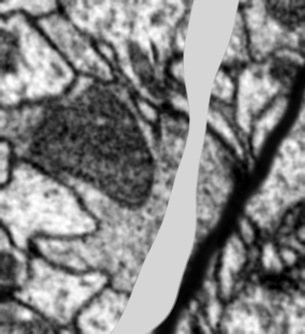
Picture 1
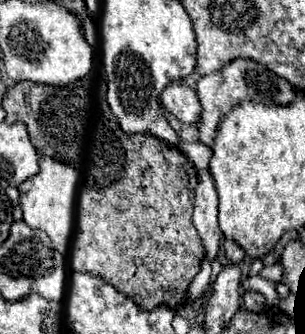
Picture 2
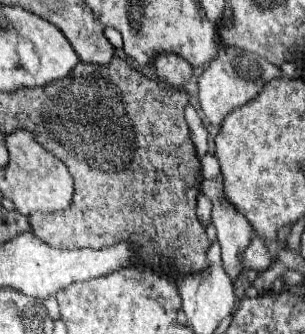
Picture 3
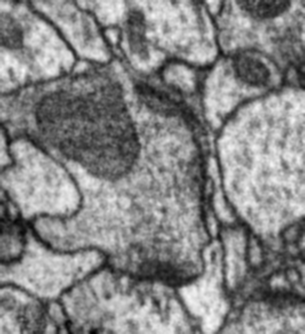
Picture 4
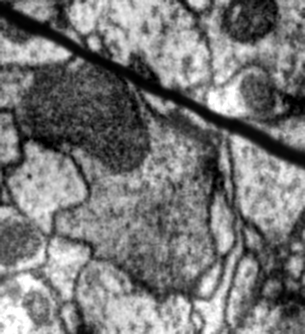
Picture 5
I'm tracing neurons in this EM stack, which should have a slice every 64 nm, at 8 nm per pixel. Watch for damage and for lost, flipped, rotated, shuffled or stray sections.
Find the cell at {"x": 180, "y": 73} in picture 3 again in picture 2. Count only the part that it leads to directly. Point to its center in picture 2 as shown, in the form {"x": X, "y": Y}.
{"x": 179, "y": 98}

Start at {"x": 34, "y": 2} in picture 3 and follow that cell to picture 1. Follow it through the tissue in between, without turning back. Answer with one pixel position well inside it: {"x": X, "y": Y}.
{"x": 78, "y": 49}

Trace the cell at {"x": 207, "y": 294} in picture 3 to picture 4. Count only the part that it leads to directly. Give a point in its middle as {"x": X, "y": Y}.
{"x": 204, "y": 298}

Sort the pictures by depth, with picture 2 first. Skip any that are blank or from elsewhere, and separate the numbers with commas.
2, 5, 1, 4, 3

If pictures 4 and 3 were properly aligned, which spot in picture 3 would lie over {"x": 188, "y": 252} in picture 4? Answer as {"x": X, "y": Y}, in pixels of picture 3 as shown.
{"x": 188, "y": 252}

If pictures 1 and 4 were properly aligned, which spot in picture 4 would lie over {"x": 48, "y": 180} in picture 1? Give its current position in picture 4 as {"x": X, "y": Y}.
{"x": 49, "y": 164}

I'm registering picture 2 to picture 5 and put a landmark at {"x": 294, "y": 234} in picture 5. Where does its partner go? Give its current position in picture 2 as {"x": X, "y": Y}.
{"x": 275, "y": 243}

